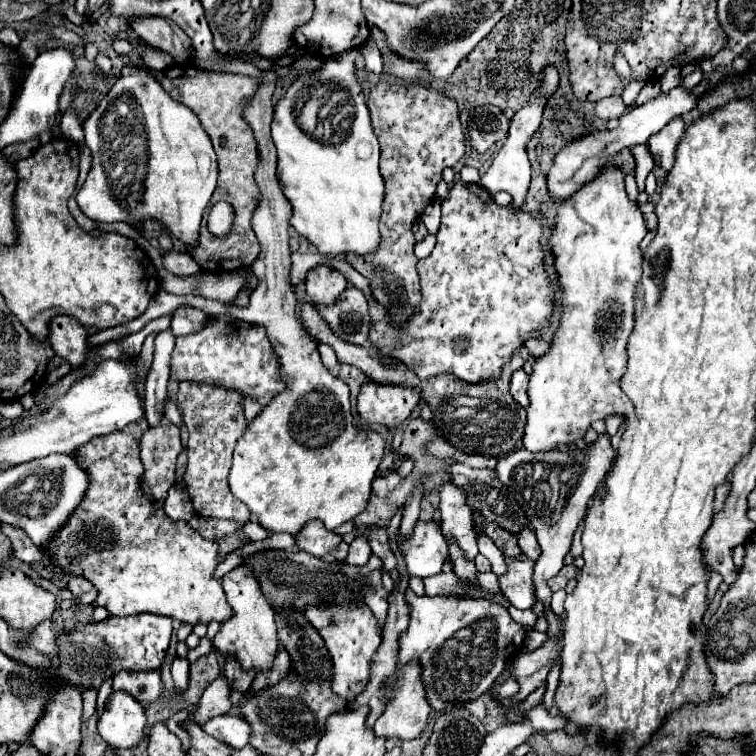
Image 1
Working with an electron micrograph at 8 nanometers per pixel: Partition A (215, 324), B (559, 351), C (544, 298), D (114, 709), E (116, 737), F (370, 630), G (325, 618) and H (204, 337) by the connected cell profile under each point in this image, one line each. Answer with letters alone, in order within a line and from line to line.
A H
B
C
D E
F G

